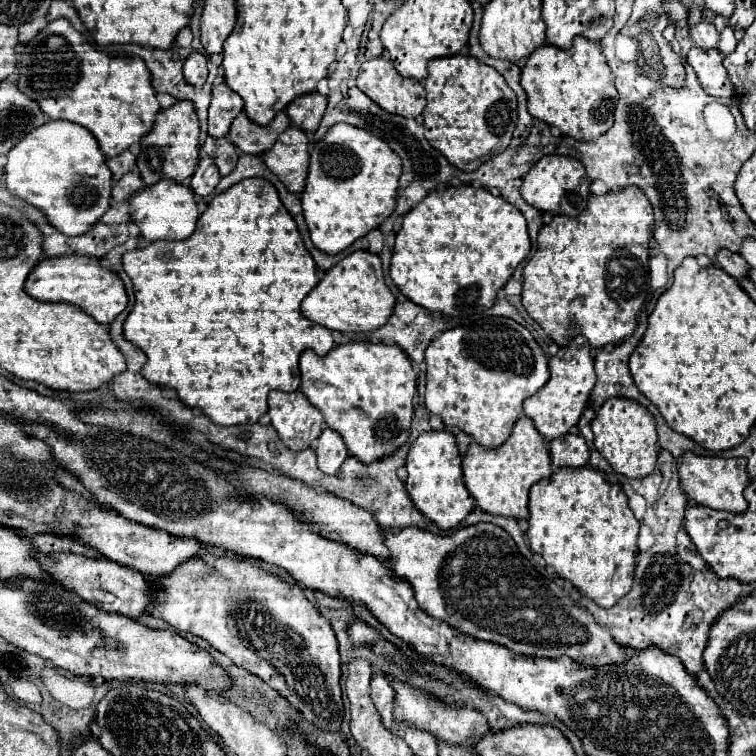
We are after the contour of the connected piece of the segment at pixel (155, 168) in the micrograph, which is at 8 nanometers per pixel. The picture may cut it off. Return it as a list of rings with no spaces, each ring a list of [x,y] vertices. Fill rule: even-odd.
[[[179,100],[175,106],[161,110],[157,114],[153,130],[141,140],[137,168],[147,186],[159,182],[161,178],[185,182],[193,176],[197,160],[199,160],[199,118],[189,100]]]

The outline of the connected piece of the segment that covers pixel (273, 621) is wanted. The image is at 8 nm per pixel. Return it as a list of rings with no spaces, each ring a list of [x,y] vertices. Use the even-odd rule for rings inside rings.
[[[201,548],[201,554],[197,554],[197,558],[191,558],[189,562],[177,566],[177,570],[155,578],[155,586],[157,598],[147,608],[151,616],[163,618],[175,630],[191,632],[207,640],[211,648],[229,656],[233,664],[265,680],[317,728],[329,730],[327,726],[333,726],[333,730],[337,730],[341,726],[343,702],[339,688],[341,670],[337,638],[329,620],[319,612],[317,604],[305,598],[301,584],[289,584],[277,574],[259,568],[257,564],[253,564],[253,560],[243,560],[237,556],[229,558],[227,554],[217,556]]]

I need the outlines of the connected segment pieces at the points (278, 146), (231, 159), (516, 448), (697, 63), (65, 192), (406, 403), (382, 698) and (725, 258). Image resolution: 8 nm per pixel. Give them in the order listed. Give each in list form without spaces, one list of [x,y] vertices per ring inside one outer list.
[[[291,126],[279,134],[275,146],[263,154],[263,162],[281,178],[289,192],[303,192],[309,172],[309,140],[305,132],[297,126]]]
[[[207,138],[207,142],[203,144],[203,152],[213,158],[215,166],[219,168],[219,174],[221,176],[227,176],[235,170],[235,164],[237,164],[237,158],[239,158],[239,152],[237,148],[233,146],[233,142],[229,142],[229,138]]]
[[[519,418],[515,422],[513,434],[509,440],[495,448],[487,450],[479,444],[471,444],[465,458],[463,458],[463,480],[467,484],[469,494],[475,498],[477,508],[489,512],[493,516],[505,518],[529,518],[529,490],[541,478],[551,476],[551,456],[543,436],[537,432],[529,418]]]
[[[691,48],[687,52],[687,62],[695,68],[697,78],[701,88],[709,96],[723,96],[723,98],[733,98],[735,90],[727,78],[727,70],[723,68],[723,54],[719,50],[701,50],[701,48]]]
[[[51,120],[29,132],[9,154],[5,166],[7,188],[43,210],[63,234],[85,234],[109,208],[111,170],[89,130],[65,120]]]
[[[349,342],[335,346],[327,356],[317,356],[313,350],[305,350],[301,360],[301,390],[307,400],[323,414],[325,424],[341,434],[347,450],[361,462],[375,462],[405,444],[409,438],[413,418],[413,398],[417,394],[417,374],[411,368],[411,360],[399,346],[371,344],[371,342]]]
[[[375,674],[369,682],[369,694],[373,698],[373,704],[377,706],[381,720],[385,724],[385,728],[393,726],[395,716],[393,716],[393,706],[395,706],[395,698],[393,698],[393,688],[389,684],[389,680],[383,674]]]
[[[719,250],[717,266],[723,268],[727,274],[731,274],[737,282],[743,282],[751,272],[751,266],[739,254],[731,254],[729,250]]]

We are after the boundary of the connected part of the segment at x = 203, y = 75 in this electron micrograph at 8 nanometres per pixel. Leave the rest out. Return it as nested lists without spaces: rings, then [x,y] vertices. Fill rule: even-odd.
[[[193,52],[187,60],[185,60],[185,66],[183,66],[183,76],[185,76],[185,82],[189,82],[191,86],[197,86],[201,88],[207,80],[207,58],[199,52]]]

